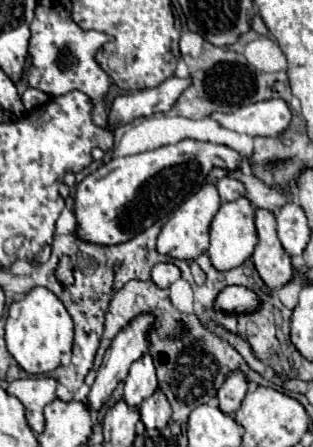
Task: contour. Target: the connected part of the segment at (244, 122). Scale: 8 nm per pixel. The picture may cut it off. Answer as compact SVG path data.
M266 100L242 106L230 114L212 112L210 118L216 120L222 128L238 134L276 136L288 128L292 114L284 100Z

